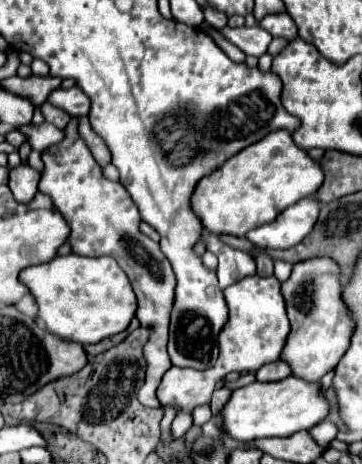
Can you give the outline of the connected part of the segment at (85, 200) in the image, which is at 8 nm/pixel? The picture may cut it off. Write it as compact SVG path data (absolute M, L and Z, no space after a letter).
M74 117L70 125L64 129L66 137L62 143L42 151L44 171L42 171L38 189L40 193L46 193L52 199L54 207L66 219L72 231L68 235L68 243L72 245L74 253L88 255L88 257L110 255L116 259L120 269L130 279L130 285L138 299L136 317L140 325L152 327L150 341L144 345L144 357L148 361L146 383L138 391L138 401L146 407L160 407L156 399L156 387L162 375L172 367L170 357L166 353L166 343L168 343L168 319L170 319L174 285L176 285L174 271L166 255L160 251L160 245L140 233L138 229L140 215L134 201L130 201L130 195L120 183L106 181L100 165L94 161L86 143L80 139L76 131L76 123L78 119Z

